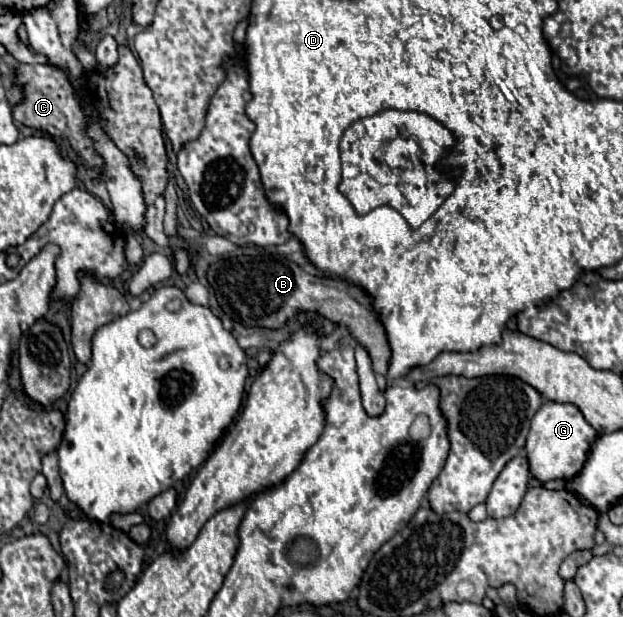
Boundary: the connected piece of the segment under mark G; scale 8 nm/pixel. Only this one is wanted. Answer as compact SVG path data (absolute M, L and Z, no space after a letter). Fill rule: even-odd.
M546 401L538 413L532 419L532 427L526 439L526 457L530 463L532 475L540 481L552 481L552 479L564 479L570 481L574 479L580 469L584 467L588 459L590 445L596 441L598 433L590 423L586 423L584 415L580 413L578 407L570 403L552 403Z

